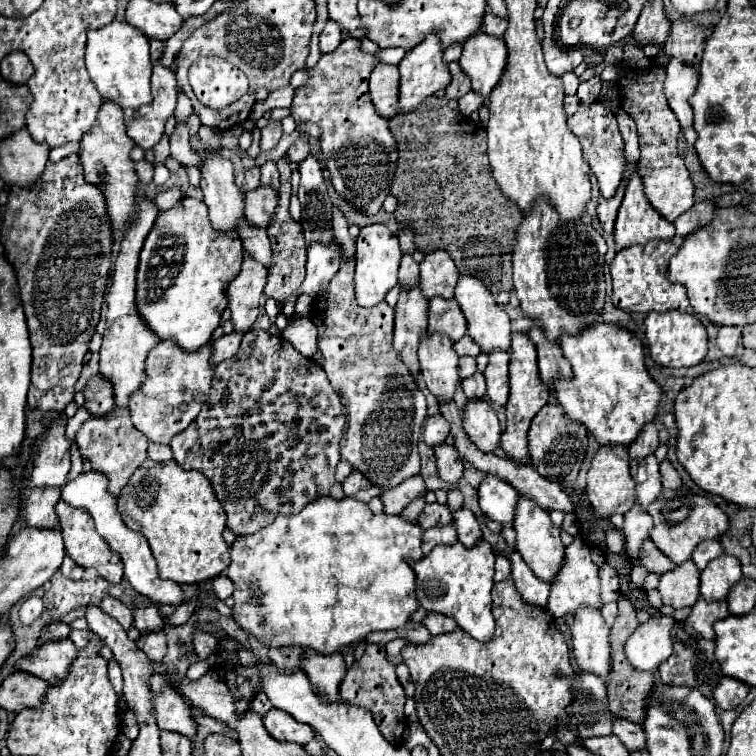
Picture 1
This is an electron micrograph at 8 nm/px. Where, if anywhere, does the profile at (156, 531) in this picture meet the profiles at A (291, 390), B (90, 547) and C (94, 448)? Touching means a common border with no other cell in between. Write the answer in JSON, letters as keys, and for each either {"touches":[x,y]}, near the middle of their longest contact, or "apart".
{"A":{"touches":[210,483]},"B":"apart","C":{"touches":[130,476]}}

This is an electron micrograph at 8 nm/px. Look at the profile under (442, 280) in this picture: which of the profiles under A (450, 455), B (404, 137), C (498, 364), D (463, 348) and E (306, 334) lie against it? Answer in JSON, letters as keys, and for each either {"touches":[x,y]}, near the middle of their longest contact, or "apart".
{"A":"apart","B":{"touches":[450,257]},"C":"apart","D":"apart","E":"apart"}

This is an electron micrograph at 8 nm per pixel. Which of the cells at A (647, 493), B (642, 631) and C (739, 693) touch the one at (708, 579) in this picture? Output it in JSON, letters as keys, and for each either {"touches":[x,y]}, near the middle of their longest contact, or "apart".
{"A":"apart","B":"apart","C":"apart"}

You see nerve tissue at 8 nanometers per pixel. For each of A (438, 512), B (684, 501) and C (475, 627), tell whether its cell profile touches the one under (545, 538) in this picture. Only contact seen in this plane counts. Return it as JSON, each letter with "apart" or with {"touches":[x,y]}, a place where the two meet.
{"A":"apart","B":"apart","C":"apart"}

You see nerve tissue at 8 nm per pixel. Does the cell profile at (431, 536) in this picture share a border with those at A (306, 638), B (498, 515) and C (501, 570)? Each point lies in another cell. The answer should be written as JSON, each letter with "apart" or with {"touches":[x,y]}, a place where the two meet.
{"A":{"touches":[421,543]},"B":"apart","C":"apart"}

